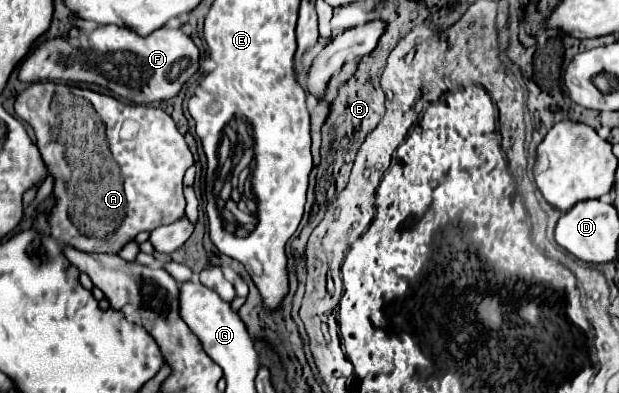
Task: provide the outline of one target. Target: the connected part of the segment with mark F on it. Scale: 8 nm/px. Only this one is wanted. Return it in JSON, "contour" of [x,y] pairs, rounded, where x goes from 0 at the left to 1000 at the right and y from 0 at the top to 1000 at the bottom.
{"contour":[[[273,51],[236,94],[191,64],[168,64],[132,89],[84,94],[61,109],[48,140],[42,140],[42,150],[26,170],[26,191],[36,211],[145,211],[223,267],[275,252],[288,242],[294,216],[320,176],[323,130],[310,99],[294,84],[296,61],[291,51]]]}

